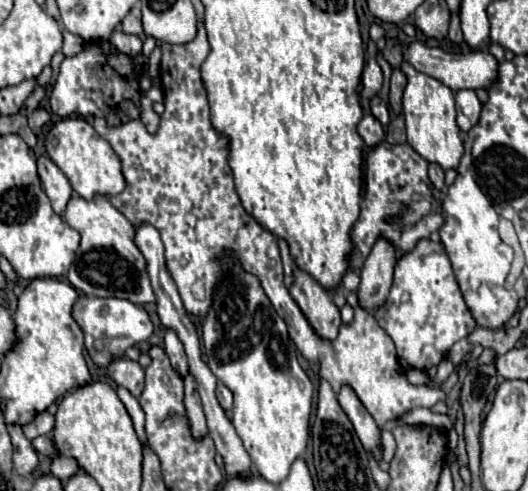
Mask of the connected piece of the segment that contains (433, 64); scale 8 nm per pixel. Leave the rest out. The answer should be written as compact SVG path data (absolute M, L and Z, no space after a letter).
M410 42L404 50L402 56L406 62L410 62L416 70L444 82L448 88L462 90L462 88L488 88L498 74L498 60L486 52L486 50L472 50L466 54L448 54L442 48L432 48L432 46L422 46L420 42Z

